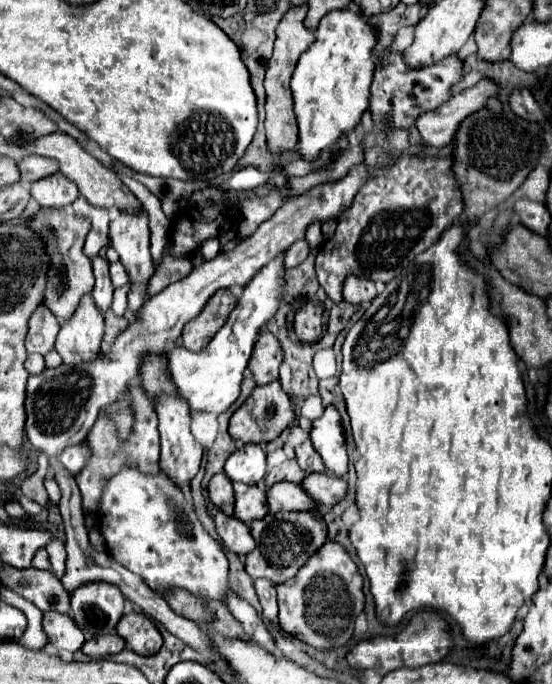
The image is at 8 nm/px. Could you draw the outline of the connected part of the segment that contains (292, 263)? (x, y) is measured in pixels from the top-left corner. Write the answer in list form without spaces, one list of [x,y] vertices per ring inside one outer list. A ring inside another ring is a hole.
[[[303,238],[303,240],[295,242],[295,244],[287,250],[287,254],[285,254],[285,266],[287,266],[287,268],[295,268],[297,264],[301,264],[301,262],[307,258],[307,254],[309,254],[309,242]]]

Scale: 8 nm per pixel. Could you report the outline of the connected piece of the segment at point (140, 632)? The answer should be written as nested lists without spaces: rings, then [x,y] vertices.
[[[139,612],[123,614],[117,624],[117,634],[127,642],[131,650],[135,650],[141,656],[151,656],[159,652],[163,644],[163,638],[153,620]]]

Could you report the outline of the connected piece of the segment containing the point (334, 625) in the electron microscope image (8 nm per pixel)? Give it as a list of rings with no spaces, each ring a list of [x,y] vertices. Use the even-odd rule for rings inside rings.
[[[325,542],[291,580],[277,584],[279,626],[315,648],[345,646],[353,636],[355,618],[365,606],[363,576],[339,542]]]

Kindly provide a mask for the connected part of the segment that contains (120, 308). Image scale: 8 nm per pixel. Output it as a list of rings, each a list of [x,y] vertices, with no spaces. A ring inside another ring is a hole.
[[[128,283],[120,288],[115,289],[114,291],[111,310],[113,310],[117,316],[123,317],[128,309],[127,294],[129,293],[130,289],[131,284]]]

